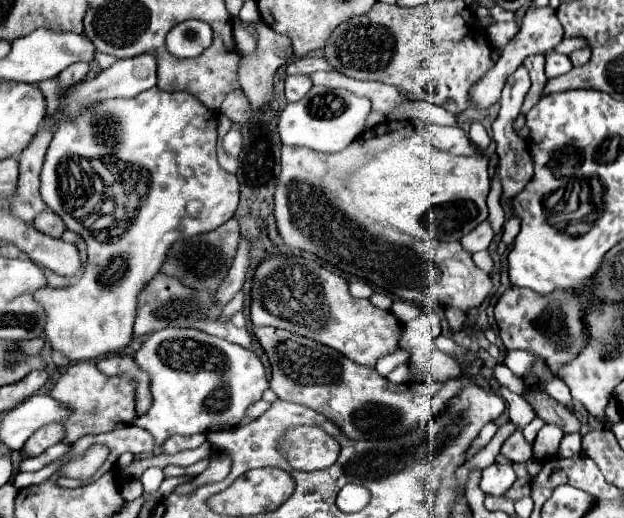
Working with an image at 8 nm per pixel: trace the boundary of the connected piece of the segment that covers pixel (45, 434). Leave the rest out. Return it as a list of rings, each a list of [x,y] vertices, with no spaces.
[[[48,424],[40,430],[36,430],[30,440],[24,444],[24,450],[30,454],[30,456],[38,456],[42,454],[46,448],[58,444],[64,440],[64,426],[62,424]]]

